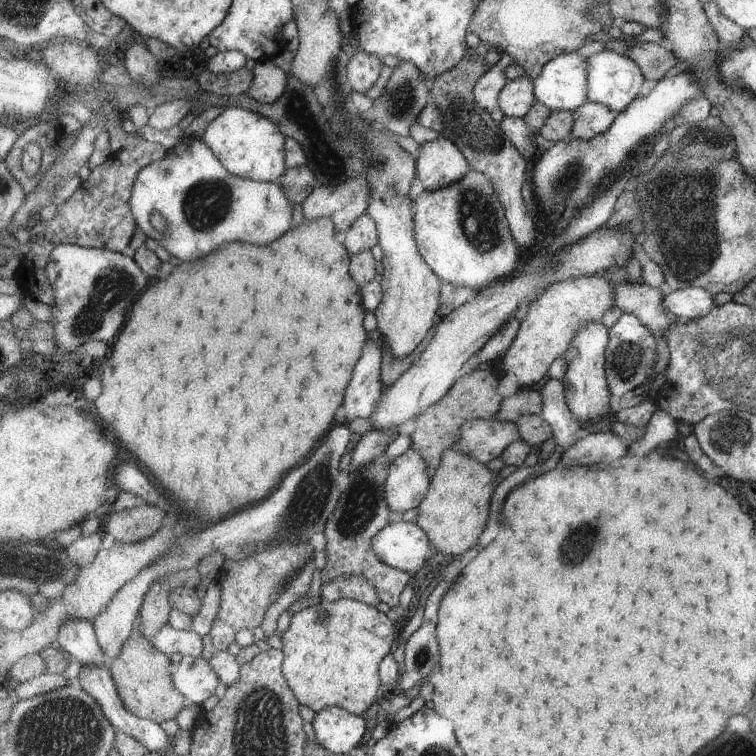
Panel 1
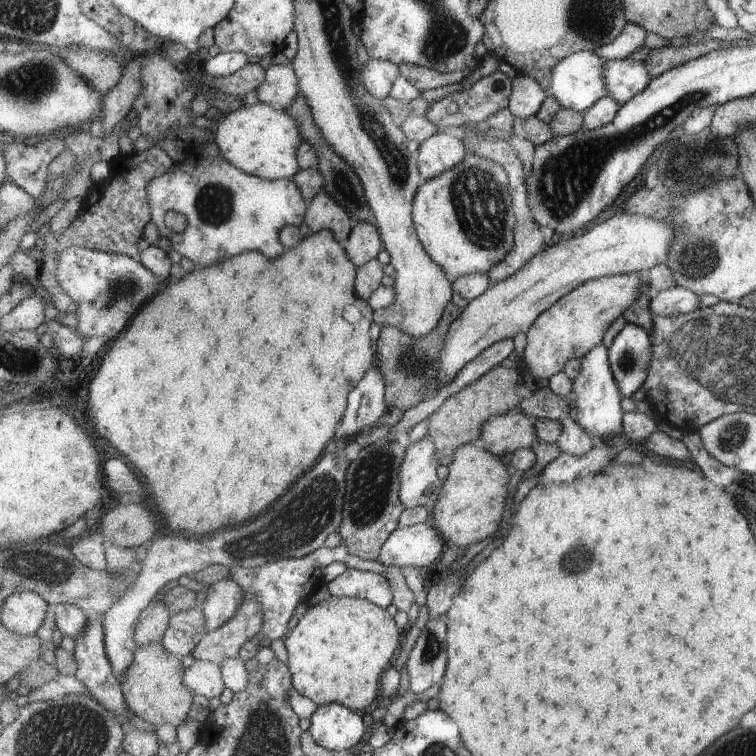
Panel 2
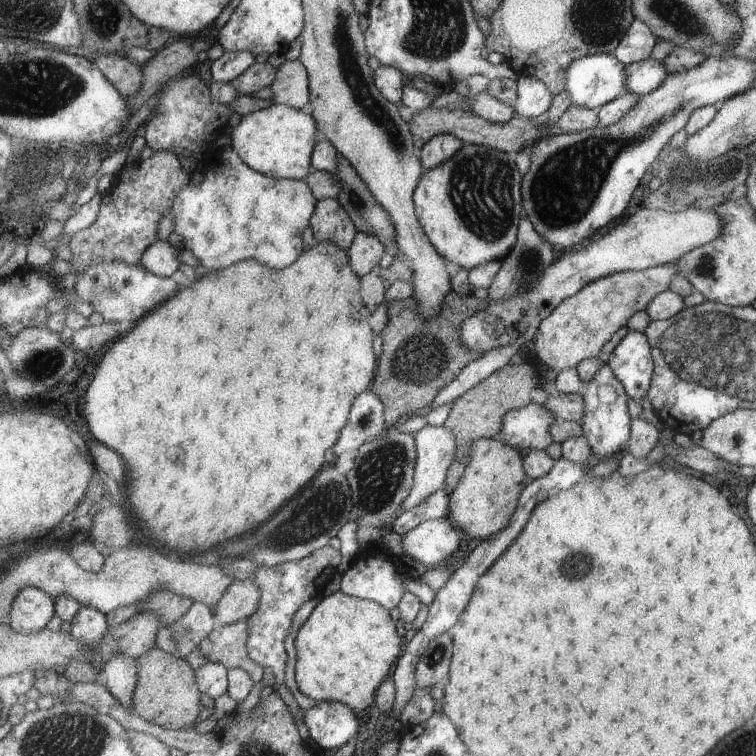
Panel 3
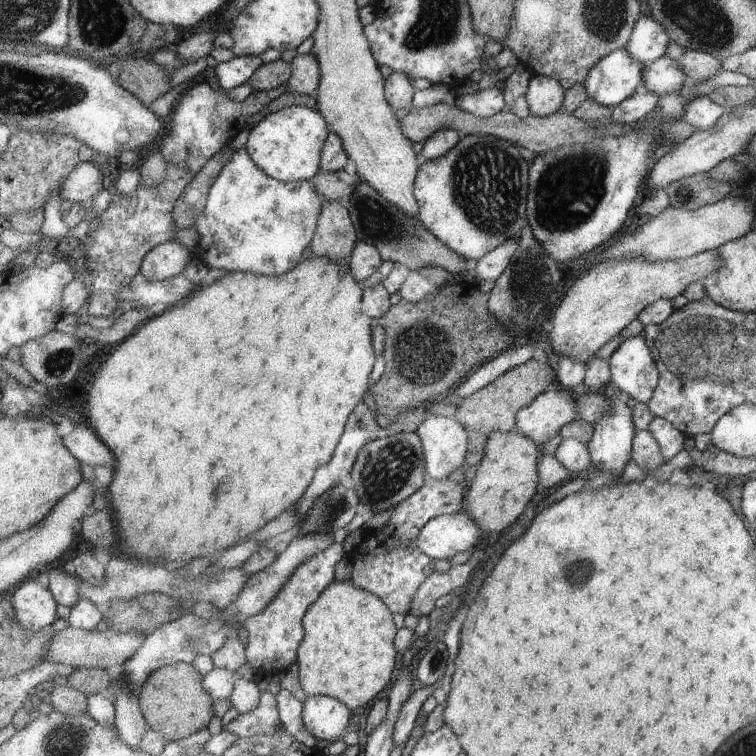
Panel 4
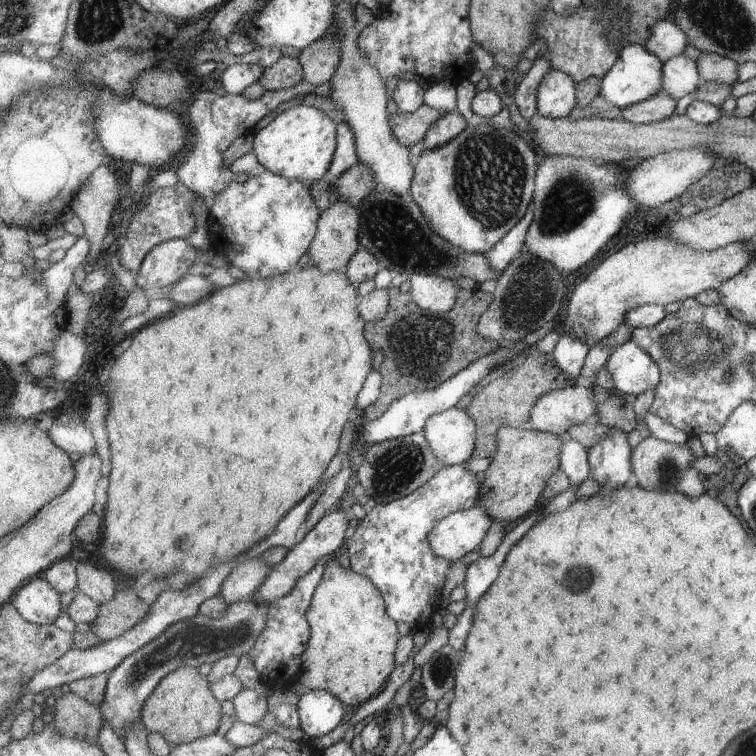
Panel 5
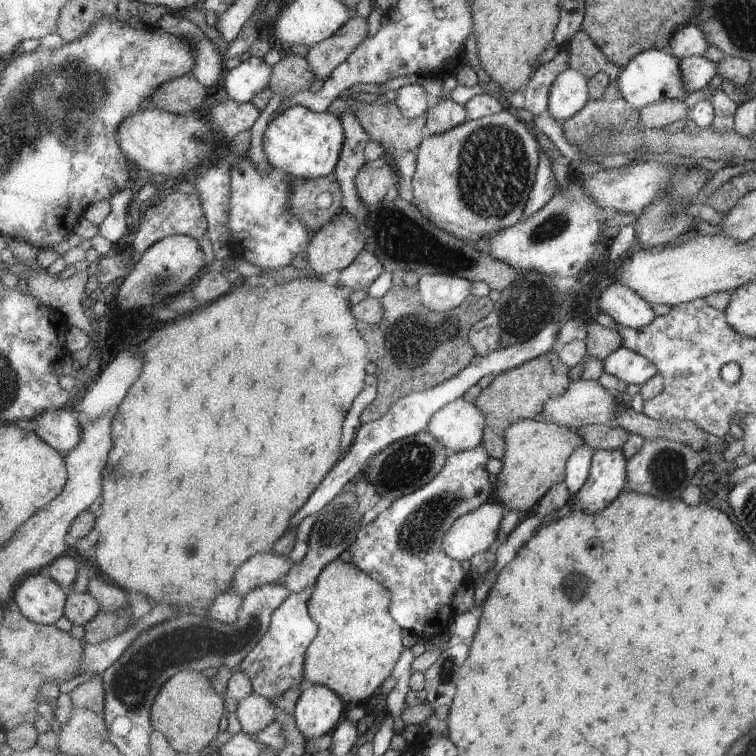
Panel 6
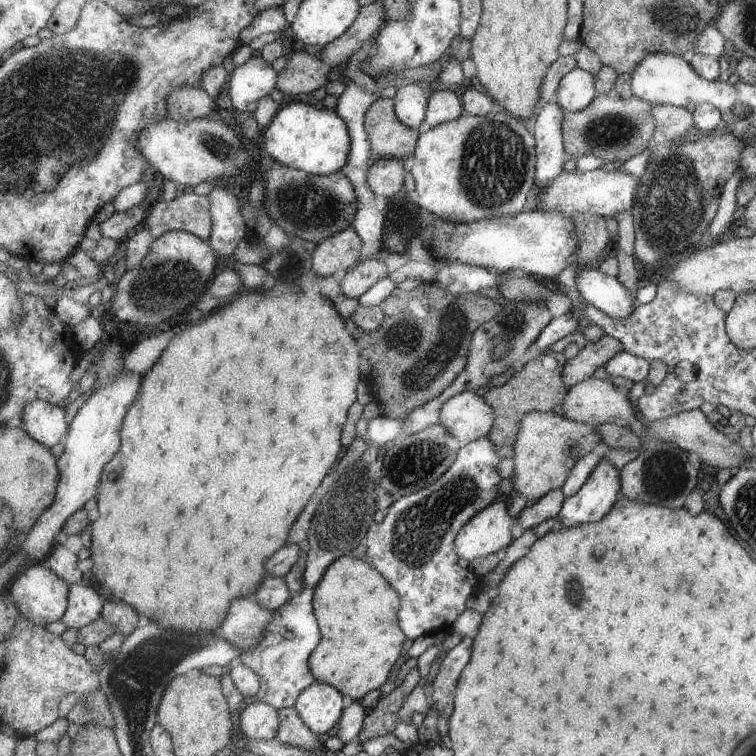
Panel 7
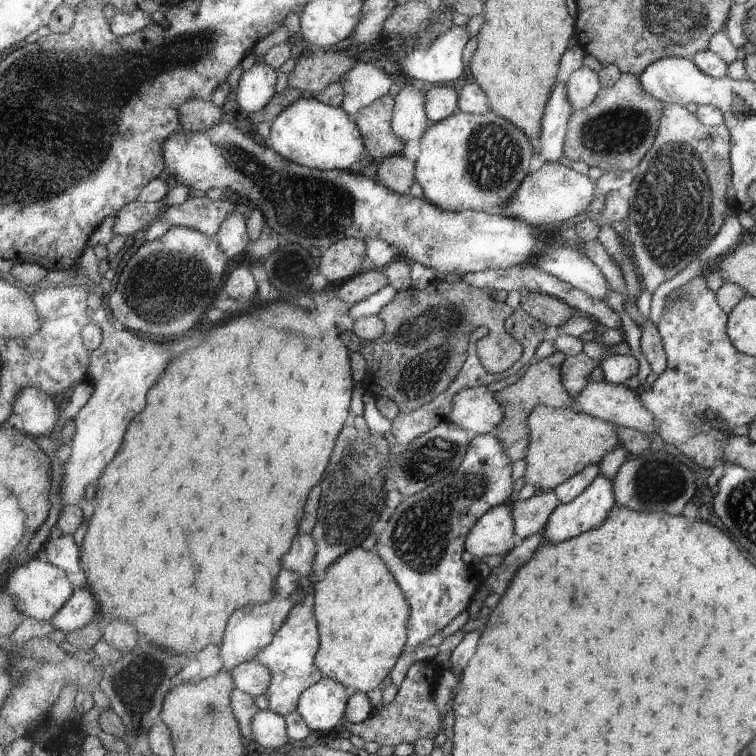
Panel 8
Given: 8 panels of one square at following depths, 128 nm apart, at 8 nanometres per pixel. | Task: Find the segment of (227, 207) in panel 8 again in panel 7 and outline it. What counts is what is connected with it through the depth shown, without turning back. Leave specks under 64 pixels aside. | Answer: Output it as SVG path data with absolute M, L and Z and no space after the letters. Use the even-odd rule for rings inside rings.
M183 189L172 201L165 202L159 197L149 208L144 228L149 229L154 239L171 231L187 231L210 240L213 220L208 195L197 195L190 189Z

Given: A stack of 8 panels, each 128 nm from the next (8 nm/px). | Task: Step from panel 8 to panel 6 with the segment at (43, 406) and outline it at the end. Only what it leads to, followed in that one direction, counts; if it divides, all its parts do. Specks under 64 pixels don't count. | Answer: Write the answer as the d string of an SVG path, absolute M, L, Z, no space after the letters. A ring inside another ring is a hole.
M67 406L67 410L43 412L39 418L35 418L35 422L37 422L35 434L63 454L77 448L83 440L83 425L74 406L71 408Z

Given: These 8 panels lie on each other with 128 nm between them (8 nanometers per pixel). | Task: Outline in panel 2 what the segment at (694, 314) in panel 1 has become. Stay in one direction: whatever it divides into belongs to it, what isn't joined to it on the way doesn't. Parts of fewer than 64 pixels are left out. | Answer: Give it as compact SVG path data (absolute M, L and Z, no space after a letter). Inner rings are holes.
M675 287L653 294L651 312L657 316L678 317L691 313L701 306L701 295L685 287Z

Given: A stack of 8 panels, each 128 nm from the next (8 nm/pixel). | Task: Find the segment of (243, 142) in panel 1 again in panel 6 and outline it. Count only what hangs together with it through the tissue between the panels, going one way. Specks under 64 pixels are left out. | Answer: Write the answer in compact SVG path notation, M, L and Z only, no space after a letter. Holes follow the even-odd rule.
M291 106L278 113L263 136L264 152L273 168L291 178L323 178L333 174L346 141L342 119L329 110L316 113L306 106Z

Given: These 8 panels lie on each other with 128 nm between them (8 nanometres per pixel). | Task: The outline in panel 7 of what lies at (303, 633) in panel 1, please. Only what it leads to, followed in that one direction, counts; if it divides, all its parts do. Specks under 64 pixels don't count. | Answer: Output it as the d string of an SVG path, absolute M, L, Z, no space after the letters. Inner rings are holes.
M352 554L338 558L327 569L323 580L316 586L314 610L322 631L322 641L310 656L311 672L317 681L337 686L349 700L360 700L381 688L403 654L406 631L399 624L401 596L389 580L367 560L354 558Z

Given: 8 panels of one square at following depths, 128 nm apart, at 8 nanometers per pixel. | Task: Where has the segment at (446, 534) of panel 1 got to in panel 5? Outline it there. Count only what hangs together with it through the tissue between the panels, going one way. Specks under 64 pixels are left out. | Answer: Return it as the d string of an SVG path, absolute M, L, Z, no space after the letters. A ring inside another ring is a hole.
M601 422L581 423L572 426L567 436L561 437L551 432L541 432L537 428L502 426L498 430L497 442L499 450L492 458L489 470L485 472L484 482L481 484L480 503L487 508L493 520L497 522L515 522L531 514L541 503L542 494L551 476L561 470L561 451L566 438L575 439L588 449L597 446L609 432L611 427Z

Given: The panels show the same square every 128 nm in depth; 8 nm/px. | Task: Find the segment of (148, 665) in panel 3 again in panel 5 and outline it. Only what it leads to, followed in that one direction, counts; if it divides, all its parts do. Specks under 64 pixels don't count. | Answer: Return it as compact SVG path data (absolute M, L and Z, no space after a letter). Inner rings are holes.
M195 667L178 668L166 676L143 706L144 725L150 732L161 733L172 745L191 744L217 732L223 718L221 701L211 690L210 679Z

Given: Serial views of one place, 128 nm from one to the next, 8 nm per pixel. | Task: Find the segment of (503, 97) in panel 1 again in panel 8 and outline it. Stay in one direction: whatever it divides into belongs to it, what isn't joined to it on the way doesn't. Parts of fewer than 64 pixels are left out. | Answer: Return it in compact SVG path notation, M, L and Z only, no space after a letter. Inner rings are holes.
M588 67L577 70L567 80L566 92L575 110L587 109L602 93L599 74Z

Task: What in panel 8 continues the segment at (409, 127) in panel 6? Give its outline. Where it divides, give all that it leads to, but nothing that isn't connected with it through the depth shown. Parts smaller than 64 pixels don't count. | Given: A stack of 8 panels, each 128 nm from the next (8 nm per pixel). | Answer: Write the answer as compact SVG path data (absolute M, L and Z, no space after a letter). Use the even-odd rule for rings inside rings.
M383 95L352 117L363 134L368 157L381 160L401 155L405 149L405 142L393 132L395 104L395 97Z

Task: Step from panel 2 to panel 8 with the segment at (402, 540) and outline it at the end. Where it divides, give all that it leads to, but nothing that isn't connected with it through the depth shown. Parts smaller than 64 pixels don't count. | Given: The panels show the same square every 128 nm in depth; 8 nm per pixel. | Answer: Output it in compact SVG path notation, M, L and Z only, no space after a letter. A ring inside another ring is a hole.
M509 503L491 508L476 524L466 539L466 552L470 553L478 563L485 556L506 556L520 541L516 538L516 527L512 506Z

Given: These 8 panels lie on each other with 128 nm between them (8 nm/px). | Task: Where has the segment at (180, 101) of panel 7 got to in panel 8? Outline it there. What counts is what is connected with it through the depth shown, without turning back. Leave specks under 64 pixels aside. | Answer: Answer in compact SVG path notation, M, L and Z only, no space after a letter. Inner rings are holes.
M187 100L179 108L182 129L189 132L201 132L205 128L213 128L221 124L221 108L215 106L213 101Z

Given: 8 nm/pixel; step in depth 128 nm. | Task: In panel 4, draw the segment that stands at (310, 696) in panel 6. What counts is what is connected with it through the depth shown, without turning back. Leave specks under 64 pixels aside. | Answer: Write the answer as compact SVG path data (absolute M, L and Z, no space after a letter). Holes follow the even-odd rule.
M313 695L304 702L303 720L315 738L333 742L343 738L354 713L338 698Z

